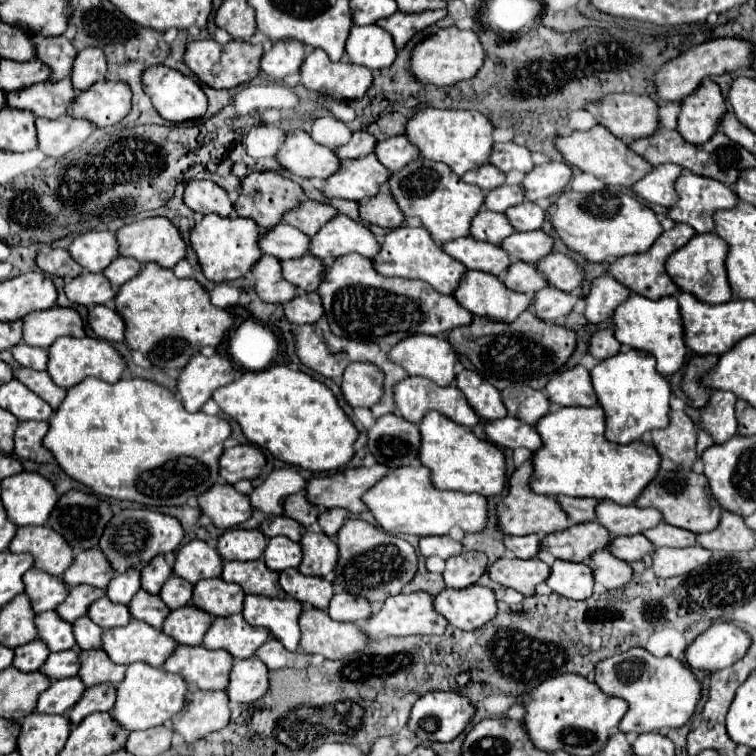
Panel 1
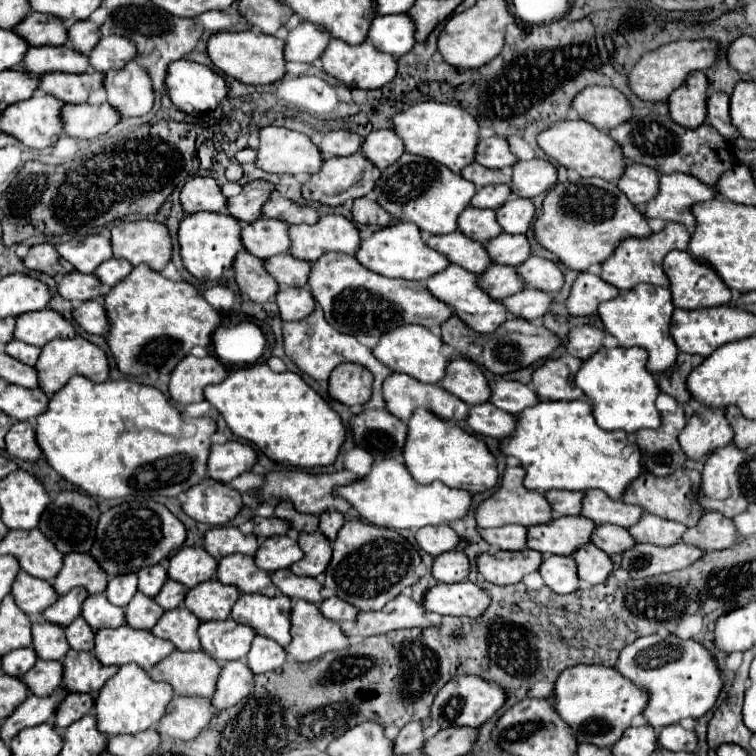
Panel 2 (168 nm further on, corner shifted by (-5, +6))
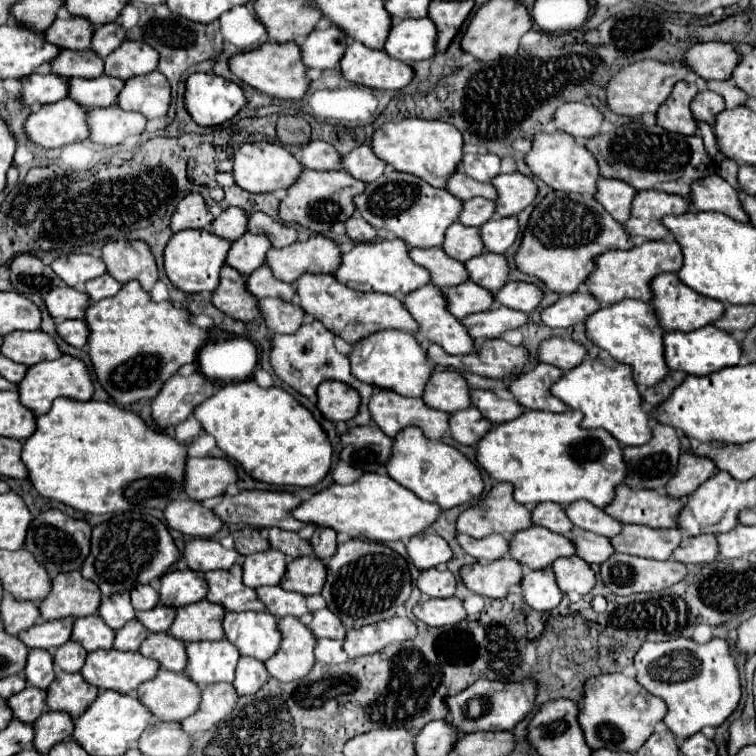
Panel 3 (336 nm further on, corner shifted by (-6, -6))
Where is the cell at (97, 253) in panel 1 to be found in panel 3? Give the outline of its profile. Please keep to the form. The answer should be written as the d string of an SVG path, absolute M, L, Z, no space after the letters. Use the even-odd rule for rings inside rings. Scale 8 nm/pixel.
M67 254L51 262L53 272L73 288L83 288L87 280L103 276L107 272L101 258L95 258L91 254Z

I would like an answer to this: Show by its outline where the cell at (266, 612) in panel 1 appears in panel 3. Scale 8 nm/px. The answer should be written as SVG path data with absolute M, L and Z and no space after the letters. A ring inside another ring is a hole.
M227 612L223 620L227 640L231 640L241 656L253 656L257 660L269 660L279 650L279 618L271 612Z

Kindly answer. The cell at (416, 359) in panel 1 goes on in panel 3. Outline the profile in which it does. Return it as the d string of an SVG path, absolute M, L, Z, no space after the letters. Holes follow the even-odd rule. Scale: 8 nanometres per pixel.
M383 330L371 334L363 344L353 346L349 360L353 376L357 376L361 382L387 388L401 396L411 396L411 398L423 394L423 386L427 386L427 380L431 378L433 372L433 366L427 360L427 352L421 348L421 344L411 334L399 330Z

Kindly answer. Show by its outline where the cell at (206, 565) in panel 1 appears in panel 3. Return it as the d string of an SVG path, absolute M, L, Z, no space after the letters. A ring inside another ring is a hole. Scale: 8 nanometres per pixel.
M191 568L171 570L161 578L159 598L165 606L187 606L207 596L207 580L201 572Z

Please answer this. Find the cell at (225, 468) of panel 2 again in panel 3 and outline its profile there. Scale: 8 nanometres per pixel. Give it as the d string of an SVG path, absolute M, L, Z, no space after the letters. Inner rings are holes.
M189 458L185 490L193 500L207 500L225 494L227 486L237 482L237 468L227 458Z

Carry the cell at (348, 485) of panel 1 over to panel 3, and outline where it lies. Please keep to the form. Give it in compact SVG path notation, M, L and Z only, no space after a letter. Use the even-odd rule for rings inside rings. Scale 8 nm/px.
M243 490L237 496L229 496L225 494L223 502L217 504L213 508L213 512L225 522L225 524L249 524L253 528L271 528L271 526L279 526L283 530L293 530L299 532L301 528L309 526L309 524L299 524L299 520L295 520L291 516L291 512L295 510L295 506L299 506L301 500L287 492L287 490Z

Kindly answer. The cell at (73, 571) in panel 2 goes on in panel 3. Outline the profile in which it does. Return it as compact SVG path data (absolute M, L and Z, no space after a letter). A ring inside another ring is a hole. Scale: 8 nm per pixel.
M59 574L53 578L53 588L49 596L39 604L41 616L45 620L55 620L63 616L89 616L95 614L101 604L99 586L91 580L79 576L77 580L71 574Z

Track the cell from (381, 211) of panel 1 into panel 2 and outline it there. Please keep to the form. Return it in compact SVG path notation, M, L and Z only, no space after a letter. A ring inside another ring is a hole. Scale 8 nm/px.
M366 198L354 200L352 218L358 224L376 224L376 226L388 226L388 222L390 222L390 214L386 210L378 208L378 204L374 204L374 200L366 200Z

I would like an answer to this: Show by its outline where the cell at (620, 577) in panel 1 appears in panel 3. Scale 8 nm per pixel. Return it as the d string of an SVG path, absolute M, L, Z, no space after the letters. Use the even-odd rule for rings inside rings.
M571 556L571 558L557 558L553 562L553 572L557 576L557 584L563 592L579 592L589 594L595 586L595 572L593 568L581 560L579 556Z

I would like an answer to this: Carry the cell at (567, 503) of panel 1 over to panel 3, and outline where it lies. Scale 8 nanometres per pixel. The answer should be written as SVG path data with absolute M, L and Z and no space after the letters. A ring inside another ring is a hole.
M541 502L533 508L531 514L533 514L535 524L541 524L553 532L559 532L559 534L567 534L573 526L571 520L567 520L563 506L555 504L555 502Z

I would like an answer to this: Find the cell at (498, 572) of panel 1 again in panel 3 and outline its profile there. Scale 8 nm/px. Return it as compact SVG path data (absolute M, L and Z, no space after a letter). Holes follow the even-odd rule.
M501 558L495 562L475 562L461 568L465 586L487 598L503 598L509 588L523 580L523 566L513 558Z

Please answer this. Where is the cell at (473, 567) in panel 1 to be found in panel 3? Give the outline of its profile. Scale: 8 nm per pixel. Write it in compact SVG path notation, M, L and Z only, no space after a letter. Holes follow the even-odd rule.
M429 568L425 570L419 580L417 580L417 586L423 594L431 596L431 598L449 598L455 594L455 588L457 588L457 580L453 576L451 570L447 568Z

